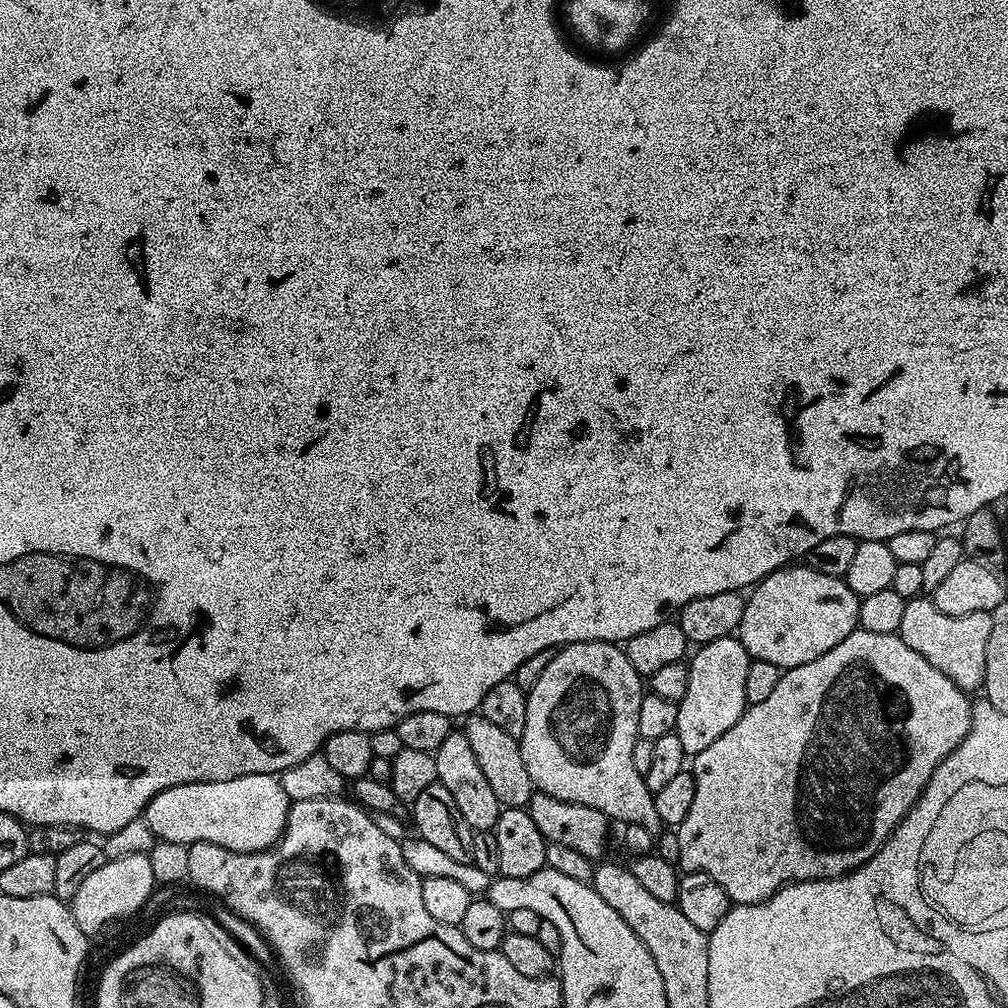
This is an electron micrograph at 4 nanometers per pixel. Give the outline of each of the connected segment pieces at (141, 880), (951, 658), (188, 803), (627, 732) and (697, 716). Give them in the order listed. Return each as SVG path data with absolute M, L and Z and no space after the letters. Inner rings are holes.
M126 854L126 858L105 859L104 864L98 866L98 870L94 870L94 874L82 881L78 894L74 894L70 902L74 922L78 922L85 936L95 937L95 932L102 931L107 924L134 915L157 888L154 869L150 867L147 854Z
M917 598L908 601L906 611L902 614L902 626L898 635L910 650L922 654L934 670L942 670L950 682L954 682L963 692L972 694L974 690L983 689L986 674L986 642L990 642L991 612L962 614L951 616L942 614L931 599Z
M271 772L246 774L222 782L179 784L170 790L162 790L162 794L158 794L144 807L143 818L150 830L154 830L157 841L169 840L186 845L210 842L214 846L222 846L235 852L265 852L284 834L289 803L286 790L282 790L280 785L279 775Z
M601 640L590 642L578 642L577 644L563 645L553 655L550 666L542 673L542 678L534 682L532 688L527 689L526 695L526 730L520 735L520 749L522 750L522 762L526 762L526 774L530 774L532 787L537 792L545 792L554 798L562 798L562 802L574 802L582 806L594 806L606 814L609 821L622 820L625 825L638 823L640 826L649 827L650 822L658 821L658 810L654 810L654 794L646 786L644 776L638 774L634 766L634 746L638 739L638 706L642 706L642 698L646 694L645 681L630 666L630 658L626 658L623 647L619 643L607 644Z
M735 635L699 645L691 653L690 659L687 661L690 683L688 683L686 695L676 705L678 722L675 730L676 737L682 742L682 750L689 757L698 755L702 750L706 750L706 746L718 742L718 738L722 738L722 734L726 734L726 730L730 730L730 726L734 726L734 722L738 722L738 718L742 718L745 708L749 705L746 698L746 670L749 663L748 651Z

